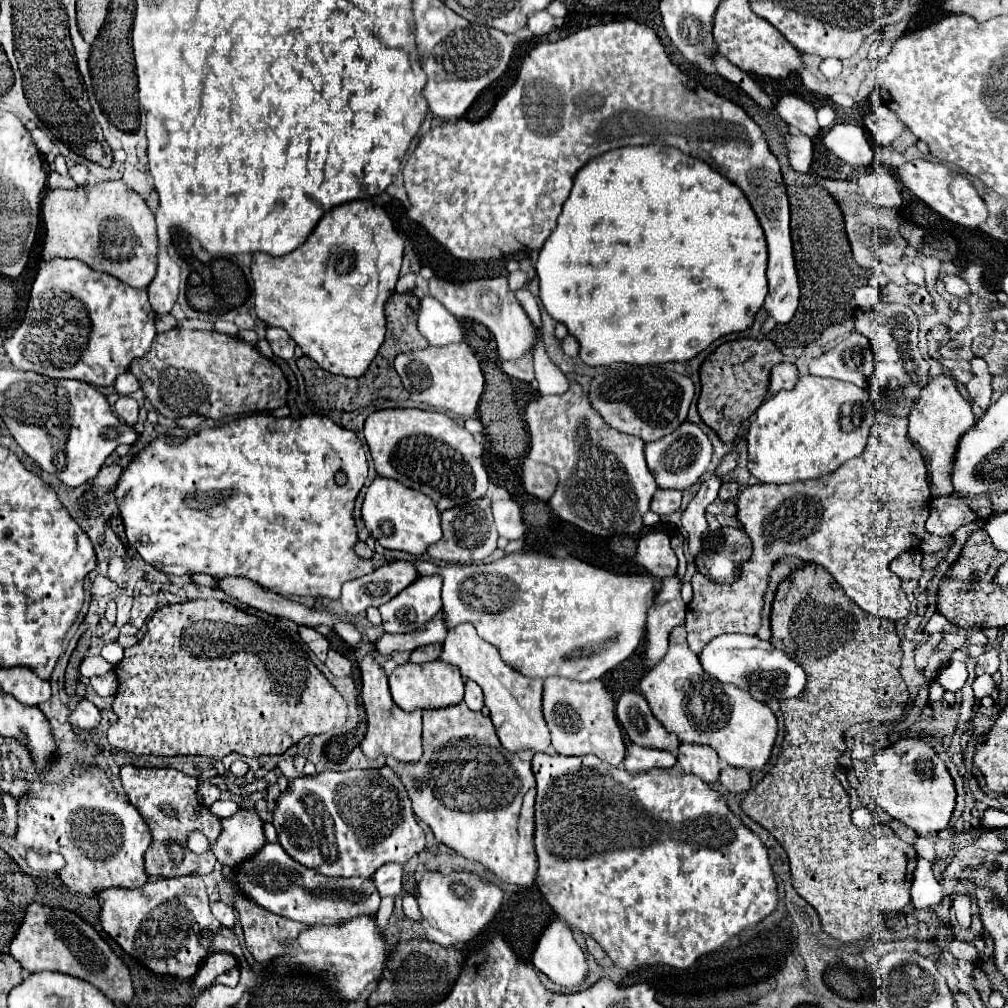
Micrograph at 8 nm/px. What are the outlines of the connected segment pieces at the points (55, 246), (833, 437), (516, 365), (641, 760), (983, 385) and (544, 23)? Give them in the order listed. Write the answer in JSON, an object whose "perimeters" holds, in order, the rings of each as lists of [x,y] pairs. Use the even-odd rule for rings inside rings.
{"perimeters":[[[[110,179],[78,189],[48,189],[40,209],[46,227],[44,259],[80,259],[92,269],[110,273],[136,289],[146,289],[154,281],[158,269],[156,219],[146,199],[126,183]]],[[[804,375],[790,391],[778,391],[772,399],[764,401],[756,411],[754,421],[748,427],[748,471],[760,483],[796,483],[818,479],[834,473],[844,461],[858,457],[866,449],[870,429],[874,425],[876,407],[866,389],[838,379],[824,379],[816,375]]],[[[524,355],[522,359],[516,359],[516,361],[506,361],[502,363],[502,371],[514,379],[520,379],[520,381],[526,381],[530,383],[534,379],[534,367],[532,367],[532,355]]],[[[630,745],[626,749],[626,759],[624,767],[630,773],[640,773],[652,767],[674,767],[676,765],[676,755],[670,751],[660,751],[660,749],[646,749],[640,745]]],[[[972,357],[970,361],[970,369],[974,373],[972,381],[966,385],[968,387],[968,393],[972,397],[972,405],[976,409],[982,409],[986,411],[988,405],[990,405],[990,399],[992,399],[992,387],[990,387],[990,373],[988,373],[988,365],[984,359],[980,357]]],[[[536,11],[536,13],[530,13],[528,15],[528,29],[542,37],[542,35],[548,35],[554,27],[554,17],[548,13],[548,11]]]]}

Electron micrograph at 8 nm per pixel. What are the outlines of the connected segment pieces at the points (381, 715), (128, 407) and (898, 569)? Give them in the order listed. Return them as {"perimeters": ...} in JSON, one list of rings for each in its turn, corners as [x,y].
{"perimeters":[[[[366,653],[366,657],[360,661],[360,671],[362,703],[368,715],[368,731],[360,743],[364,755],[368,759],[376,759],[380,753],[384,753],[394,755],[398,761],[418,761],[422,757],[422,711],[416,709],[414,713],[404,713],[400,707],[394,705],[388,689],[388,675],[372,653]]],[[[120,397],[114,405],[116,409],[116,415],[126,421],[128,425],[134,425],[136,419],[138,419],[138,403],[132,399],[132,397]]],[[[908,549],[904,553],[900,553],[900,557],[896,557],[894,563],[894,573],[900,579],[920,579],[922,575],[922,551],[920,549]]]]}

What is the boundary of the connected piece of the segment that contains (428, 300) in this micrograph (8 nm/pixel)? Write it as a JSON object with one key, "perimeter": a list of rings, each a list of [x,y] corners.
{"perimeter":[[[424,297],[420,301],[418,331],[428,339],[430,345],[436,347],[458,343],[464,337],[458,319],[432,297]]]}

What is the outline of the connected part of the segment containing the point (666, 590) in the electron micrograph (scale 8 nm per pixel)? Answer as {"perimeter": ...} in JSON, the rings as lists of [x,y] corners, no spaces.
{"perimeter":[[[678,575],[664,577],[662,587],[656,593],[654,605],[648,611],[648,633],[646,633],[646,669],[666,655],[668,649],[668,635],[676,625],[684,623],[686,603],[680,597],[682,581]]]}

